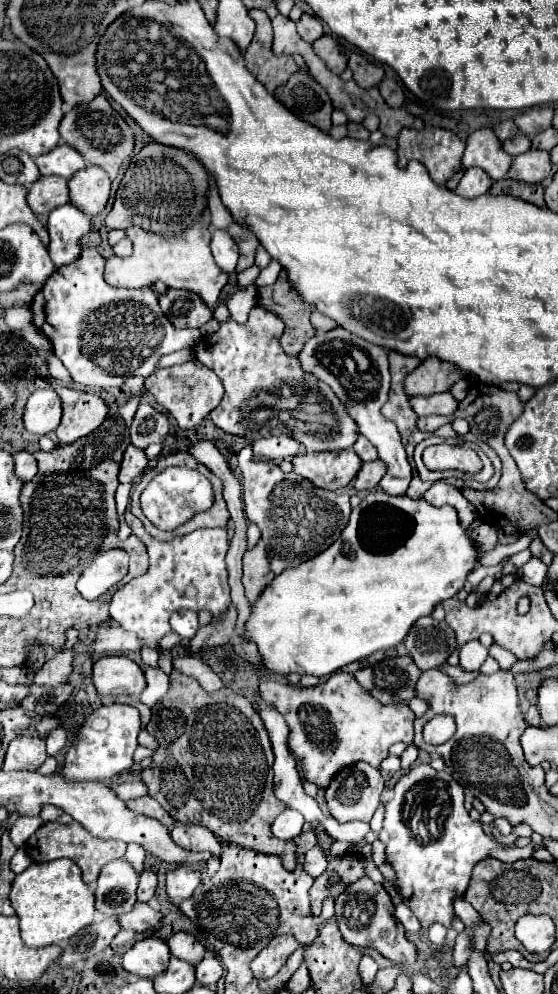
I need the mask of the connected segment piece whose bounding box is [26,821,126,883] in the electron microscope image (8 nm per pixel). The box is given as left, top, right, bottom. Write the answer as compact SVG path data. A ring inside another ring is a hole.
M72 821L68 825L60 825L60 823L46 823L42 825L26 843L26 851L28 855L34 859L34 861L52 861L52 859L60 859L60 857L68 857L72 861L76 861L76 865L82 869L82 875L84 875L84 881L86 883L92 883L98 879L98 873L100 869L114 861L114 859L120 859L126 851L126 843L124 841L104 841L104 839L98 839L94 835L90 835L80 823Z

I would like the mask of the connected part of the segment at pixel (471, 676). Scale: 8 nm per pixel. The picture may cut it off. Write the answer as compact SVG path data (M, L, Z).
M444 663L442 669L444 669L456 683L470 683L470 681L474 681L474 679L480 675L480 671L464 671L462 667L450 667L448 663Z

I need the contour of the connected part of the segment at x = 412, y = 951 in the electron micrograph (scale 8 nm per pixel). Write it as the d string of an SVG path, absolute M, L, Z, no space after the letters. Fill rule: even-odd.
M362 877L352 883L342 895L336 897L336 921L342 939L354 947L376 949L382 957L390 959L394 965L412 967L418 961L418 949L412 941L404 937L404 927L394 917L394 903L388 891L374 883L370 877Z

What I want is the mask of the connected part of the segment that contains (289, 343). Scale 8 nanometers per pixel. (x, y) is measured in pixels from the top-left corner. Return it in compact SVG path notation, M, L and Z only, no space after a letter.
M280 273L274 285L258 291L258 303L286 323L284 335L280 339L282 349L288 355L300 353L304 341L316 333L308 321L312 307L296 297L296 291L288 285L288 281L284 281L284 273Z

